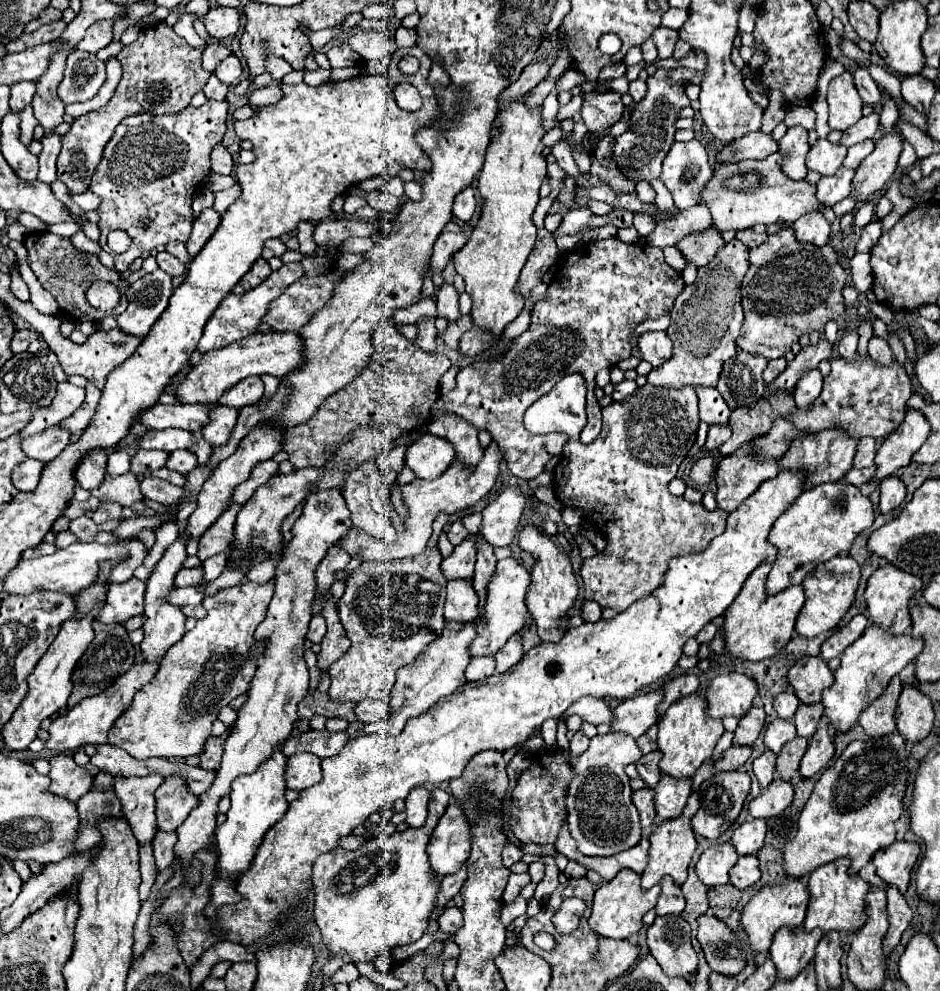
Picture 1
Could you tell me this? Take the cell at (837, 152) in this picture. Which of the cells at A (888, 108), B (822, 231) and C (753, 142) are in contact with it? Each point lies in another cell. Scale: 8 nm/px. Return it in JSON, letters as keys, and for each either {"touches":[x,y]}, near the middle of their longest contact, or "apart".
{"A":"apart","B":"apart","C":"apart"}

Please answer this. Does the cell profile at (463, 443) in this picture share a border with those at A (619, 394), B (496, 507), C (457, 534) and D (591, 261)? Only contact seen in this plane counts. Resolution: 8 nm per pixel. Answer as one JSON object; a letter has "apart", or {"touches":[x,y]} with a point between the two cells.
{"A":"apart","B":"apart","C":"apart","D":{"touches":[459,417]}}

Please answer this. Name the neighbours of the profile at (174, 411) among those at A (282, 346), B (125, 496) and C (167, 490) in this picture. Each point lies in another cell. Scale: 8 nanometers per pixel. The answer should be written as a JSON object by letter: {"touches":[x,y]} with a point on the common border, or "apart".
{"A":{"touches":[196,403]},"B":"apart","C":"apart"}

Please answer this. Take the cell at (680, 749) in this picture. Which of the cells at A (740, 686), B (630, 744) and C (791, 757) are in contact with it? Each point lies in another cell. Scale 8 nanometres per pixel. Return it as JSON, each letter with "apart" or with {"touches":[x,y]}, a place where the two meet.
{"A":{"touches":[707,714]},"B":"apart","C":"apart"}

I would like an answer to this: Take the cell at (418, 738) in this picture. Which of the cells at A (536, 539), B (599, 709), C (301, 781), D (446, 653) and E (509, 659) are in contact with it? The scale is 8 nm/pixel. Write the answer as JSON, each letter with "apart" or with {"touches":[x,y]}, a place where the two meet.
{"A":{"touches":[555,642]},"B":{"touches":[578,699]},"C":{"touches":[321,778]},"D":{"touches":[415,716]},"E":{"touches":[512,667]}}

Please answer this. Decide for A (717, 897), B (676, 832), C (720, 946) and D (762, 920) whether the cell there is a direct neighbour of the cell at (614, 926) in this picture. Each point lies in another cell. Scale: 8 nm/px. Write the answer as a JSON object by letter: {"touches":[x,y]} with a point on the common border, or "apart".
{"A":"apart","B":{"touches":[642,887]},"C":"apart","D":"apart"}

